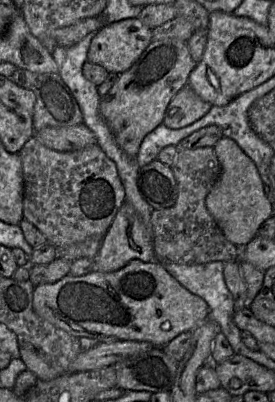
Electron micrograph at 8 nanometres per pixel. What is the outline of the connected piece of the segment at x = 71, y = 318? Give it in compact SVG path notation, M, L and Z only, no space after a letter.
M131 260L115 272L93 270L84 276L67 275L53 284L36 286L33 309L39 317L77 338L94 339L98 343L144 341L155 348L163 348L181 333L192 332L210 314L206 301L183 287L161 263L140 260Z

